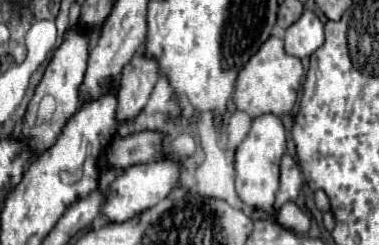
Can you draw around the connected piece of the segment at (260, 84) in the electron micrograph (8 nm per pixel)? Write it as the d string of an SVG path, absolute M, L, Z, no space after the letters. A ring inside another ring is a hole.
M271 36L241 68L237 82L235 82L233 104L237 110L249 114L251 118L257 118L261 114L273 114L281 118L293 110L303 76L305 76L305 70L303 70L301 60L285 54L283 40Z

